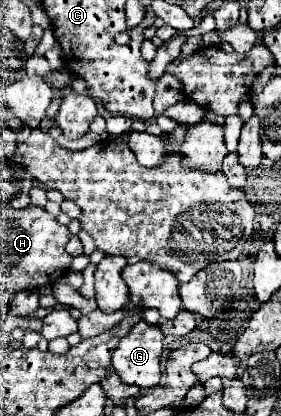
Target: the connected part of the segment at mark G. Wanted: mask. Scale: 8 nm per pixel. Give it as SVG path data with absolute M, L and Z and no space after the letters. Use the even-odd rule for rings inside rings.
M140 320L120 340L112 354L112 366L126 384L150 388L160 382L160 354L164 334L158 326Z

